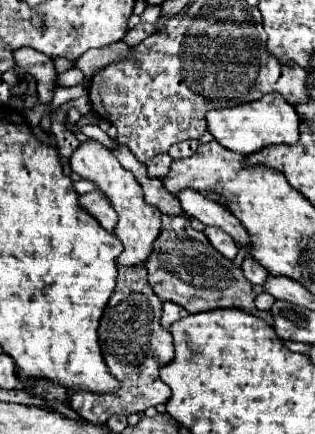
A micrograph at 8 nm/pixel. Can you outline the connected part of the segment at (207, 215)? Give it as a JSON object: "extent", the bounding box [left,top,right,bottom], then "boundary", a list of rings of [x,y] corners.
{"extent":[173,190,251,256],"boundary":[[[183,190],[183,192],[173,194],[173,196],[179,200],[181,210],[187,216],[197,218],[205,226],[219,226],[219,228],[223,228],[227,234],[231,234],[235,238],[237,246],[243,246],[247,250],[247,256],[251,254],[249,234],[245,232],[243,224],[225,206],[213,202],[211,198],[205,198],[197,190]]]}

